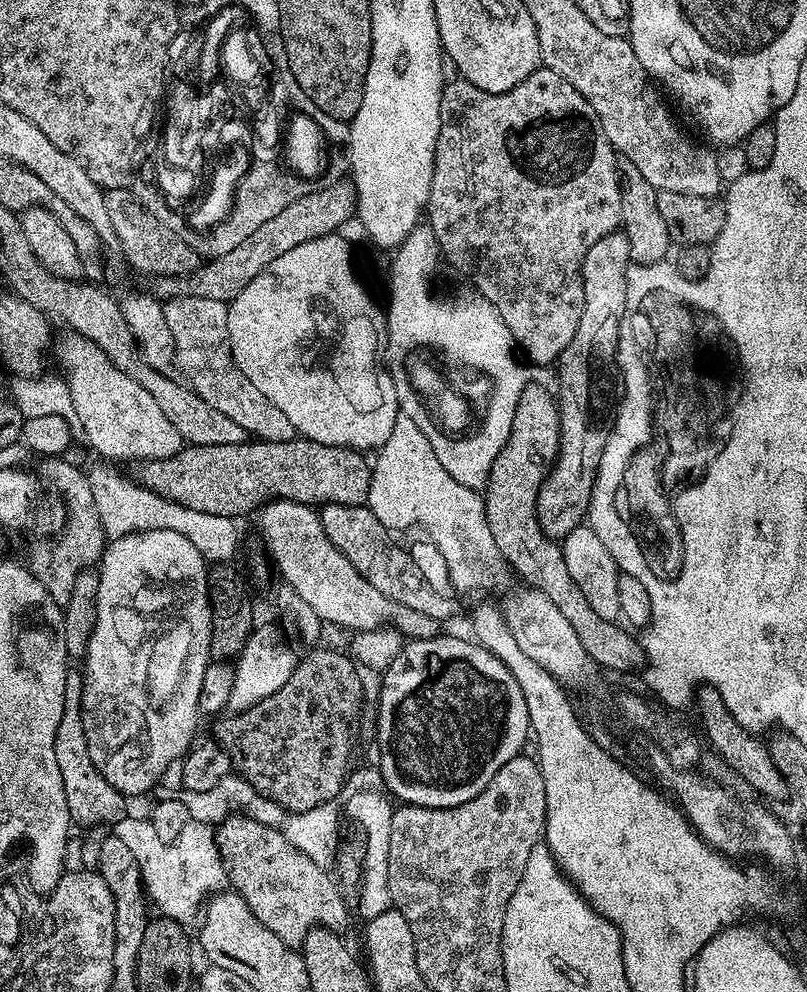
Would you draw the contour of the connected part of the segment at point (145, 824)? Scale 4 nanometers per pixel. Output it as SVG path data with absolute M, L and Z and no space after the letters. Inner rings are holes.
M125 816L114 823L112 835L121 839L129 847L130 854L134 855L135 861L139 864L141 880L149 901L151 903L153 901L161 911L159 913L169 920L178 921L185 926L191 926L192 923L195 925L199 921L204 901L221 891L227 883L227 872L221 862L218 836L209 824L189 819L185 829L173 843L164 843L155 833L151 819Z

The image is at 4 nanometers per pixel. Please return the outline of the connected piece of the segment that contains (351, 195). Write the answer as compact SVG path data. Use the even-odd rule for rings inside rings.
M328 182L320 195L308 196L307 199L301 199L296 196L289 200L286 210L282 210L277 216L265 222L246 242L241 243L239 247L235 247L230 254L225 254L216 259L209 259L195 274L191 276L155 277L151 281L151 295L161 302L167 302L175 297L186 296L201 296L202 298L231 302L234 298L238 298L238 294L242 294L242 290L246 290L246 286L250 286L250 282L254 282L254 278L258 278L258 274L262 274L262 270L266 270L266 266L270 266L270 262L274 262L274 258L282 258L282 254L286 254L286 250L294 250L294 246L302 246L302 242L310 242L323 236L339 233L341 231L340 227L348 219L353 219L355 210L356 189L352 187L351 183L334 184L334 182Z

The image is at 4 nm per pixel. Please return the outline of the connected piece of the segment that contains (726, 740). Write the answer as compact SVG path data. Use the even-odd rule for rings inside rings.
M704 686L695 693L694 704L700 707L700 724L708 735L710 743L716 747L715 755L723 760L730 772L734 773L741 781L744 780L760 796L768 800L788 800L790 793L788 784L783 774L774 766L772 755L769 754L765 741L757 738L726 710L726 702L722 702L722 696L714 686Z

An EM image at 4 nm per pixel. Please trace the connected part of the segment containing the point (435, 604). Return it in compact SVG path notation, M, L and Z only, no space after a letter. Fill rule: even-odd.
M326 504L321 507L319 515L327 538L338 548L339 552L350 560L350 566L354 566L354 570L358 570L358 574L366 582L370 582L370 586L374 586L374 590L382 590L382 594L386 598L390 598L410 610L418 610L418 614L426 614L437 622L448 620L455 614L455 602L446 593L439 592L434 585L424 581L423 574L412 565L411 558L398 545L392 544L393 537L388 529L382 526L382 522L378 522L378 518L374 518L374 514L364 504L355 504L354 506Z

